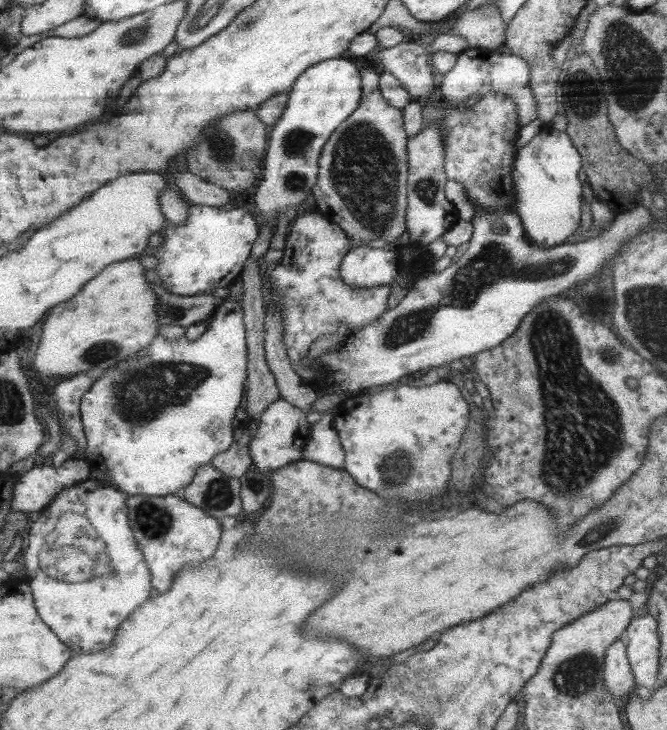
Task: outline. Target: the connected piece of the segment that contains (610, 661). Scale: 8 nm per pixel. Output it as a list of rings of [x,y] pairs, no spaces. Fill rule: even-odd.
[[[625,639],[616,640],[606,651],[603,682],[604,687],[612,693],[615,701],[628,697],[637,690],[634,673],[626,656],[627,644]]]

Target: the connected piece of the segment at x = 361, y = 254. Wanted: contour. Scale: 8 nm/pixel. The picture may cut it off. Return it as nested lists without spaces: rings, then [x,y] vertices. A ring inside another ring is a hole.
[[[367,245],[352,247],[340,261],[340,278],[350,288],[386,286],[401,274],[400,254]]]

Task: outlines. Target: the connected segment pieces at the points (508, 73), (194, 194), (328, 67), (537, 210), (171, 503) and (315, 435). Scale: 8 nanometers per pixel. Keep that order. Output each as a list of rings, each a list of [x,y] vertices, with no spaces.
[[[464,46],[454,67],[444,73],[439,88],[446,97],[445,103],[452,106],[465,105],[473,93],[483,96],[488,91],[504,92],[505,96],[510,96],[517,105],[519,124],[524,127],[538,119],[538,104],[529,82],[530,64],[522,57],[497,50],[482,52],[477,47]]]
[[[189,171],[176,172],[173,179],[176,188],[181,191],[183,198],[190,204],[218,207],[230,200],[228,189],[212,184]]]
[[[342,57],[331,58],[320,61],[306,68],[298,79],[294,81],[292,89],[288,93],[288,101],[284,113],[277,120],[269,132],[268,147],[265,152],[264,166],[260,180],[256,184],[254,192],[254,202],[256,208],[262,216],[262,225],[259,228],[259,236],[252,247],[251,254],[254,259],[263,260],[268,250],[275,230],[275,221],[280,214],[280,210],[297,208],[299,213],[305,206],[305,200],[312,194],[312,188],[318,180],[319,160],[321,158],[322,147],[326,140],[330,139],[330,134],[352,115],[352,112],[359,106],[361,100],[361,70],[358,65],[349,59]]]
[[[545,124],[544,129],[517,152],[512,170],[512,187],[516,191],[514,211],[521,218],[525,235],[534,244],[550,248],[576,234],[582,212],[582,183],[578,177],[582,164],[583,159],[570,135],[551,124]]]
[[[129,495],[129,525],[143,557],[148,563],[151,586],[160,594],[167,592],[173,577],[188,563],[212,557],[222,533],[221,521],[176,495]]]
[[[334,409],[324,411],[320,421],[310,426],[310,436],[305,440],[302,459],[342,469],[345,465],[345,452],[338,431],[332,426]]]

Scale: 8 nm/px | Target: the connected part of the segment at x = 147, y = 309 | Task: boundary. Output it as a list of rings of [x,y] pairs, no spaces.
[[[138,258],[116,261],[92,277],[71,300],[52,307],[42,319],[42,335],[33,368],[47,378],[69,378],[83,372],[97,379],[120,360],[143,351],[159,333],[156,294],[148,286]]]

